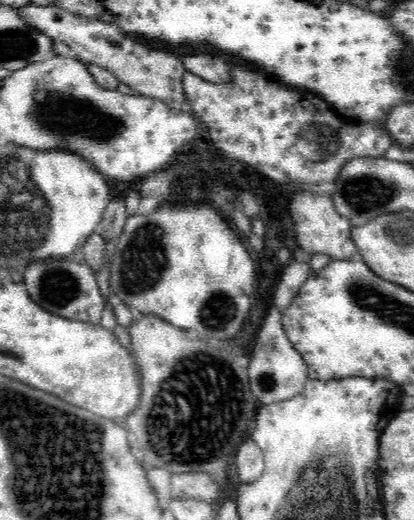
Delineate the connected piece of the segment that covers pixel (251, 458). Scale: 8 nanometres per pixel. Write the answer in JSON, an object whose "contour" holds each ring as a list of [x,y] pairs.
{"contour":[[[251,436],[246,438],[237,448],[235,454],[235,458],[237,458],[235,464],[237,465],[239,480],[243,483],[259,480],[259,477],[264,472],[265,461],[262,450]]]}

